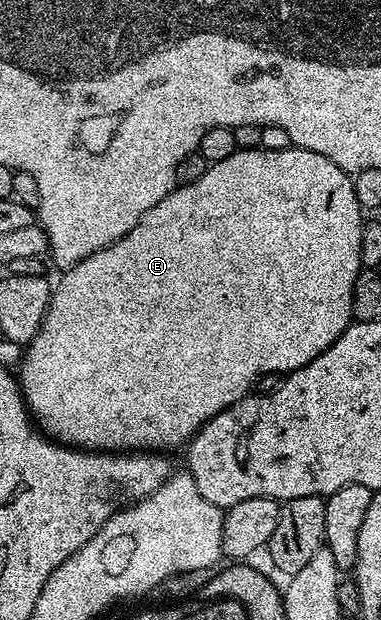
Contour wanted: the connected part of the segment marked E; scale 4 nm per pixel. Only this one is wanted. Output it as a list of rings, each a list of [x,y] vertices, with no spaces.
[[[294,147],[285,151],[269,151],[268,149],[261,148],[236,148],[235,153],[229,155],[229,159],[210,162],[205,175],[201,175],[201,179],[197,179],[197,183],[176,185],[174,189],[165,195],[165,199],[161,199],[161,203],[157,203],[157,207],[149,207],[149,211],[145,211],[145,215],[141,215],[141,219],[137,223],[137,227],[133,227],[133,231],[129,231],[124,237],[117,239],[109,247],[105,247],[101,251],[97,251],[93,255],[81,259],[60,276],[63,278],[59,282],[57,280],[54,282],[51,291],[51,302],[47,308],[46,315],[43,317],[41,327],[34,339],[22,350],[23,362],[20,363],[19,369],[17,368],[19,390],[23,393],[24,401],[27,402],[27,412],[31,414],[35,424],[39,426],[46,436],[50,437],[53,441],[59,442],[61,445],[70,445],[73,449],[102,451],[104,453],[168,451],[167,449],[179,448],[179,450],[182,450],[206,421],[213,419],[221,411],[230,409],[240,399],[248,396],[256,388],[256,381],[259,377],[266,373],[286,375],[292,373],[295,369],[300,369],[309,363],[313,363],[313,359],[317,359],[317,355],[325,352],[347,330],[348,325],[352,324],[353,314],[351,312],[351,304],[353,303],[353,287],[361,272],[361,231],[363,230],[364,220],[365,213],[357,203],[357,195],[353,191],[352,178],[341,167],[337,167],[337,163],[325,159],[325,155],[317,155],[317,151],[296,149]]]

